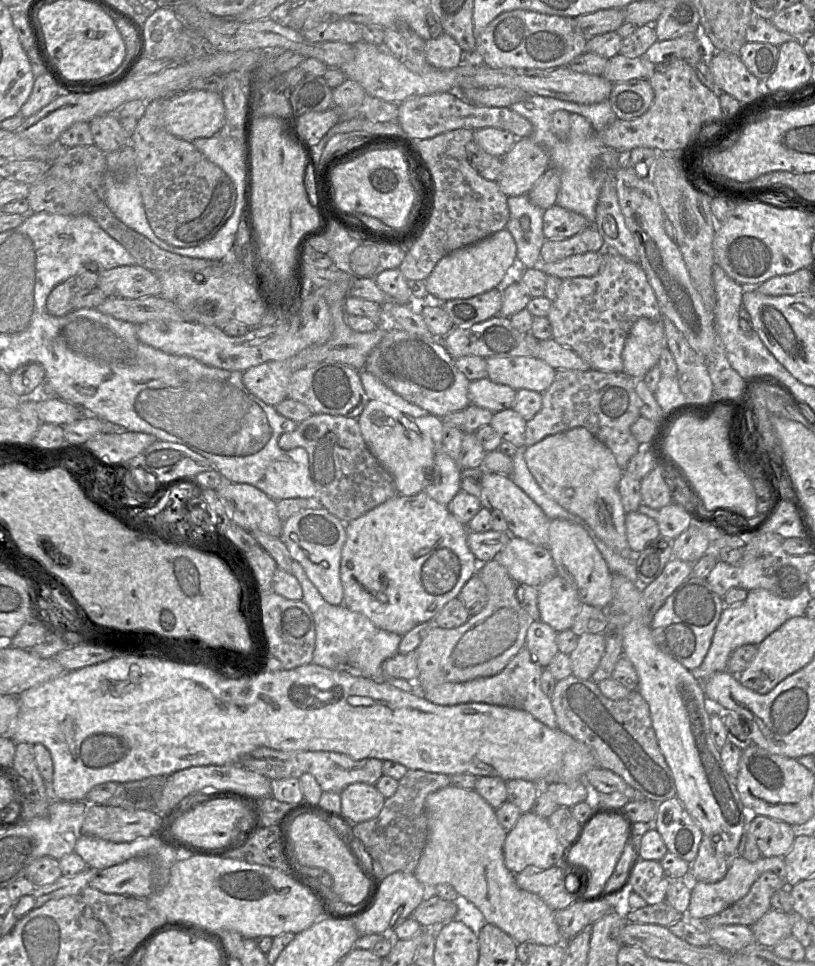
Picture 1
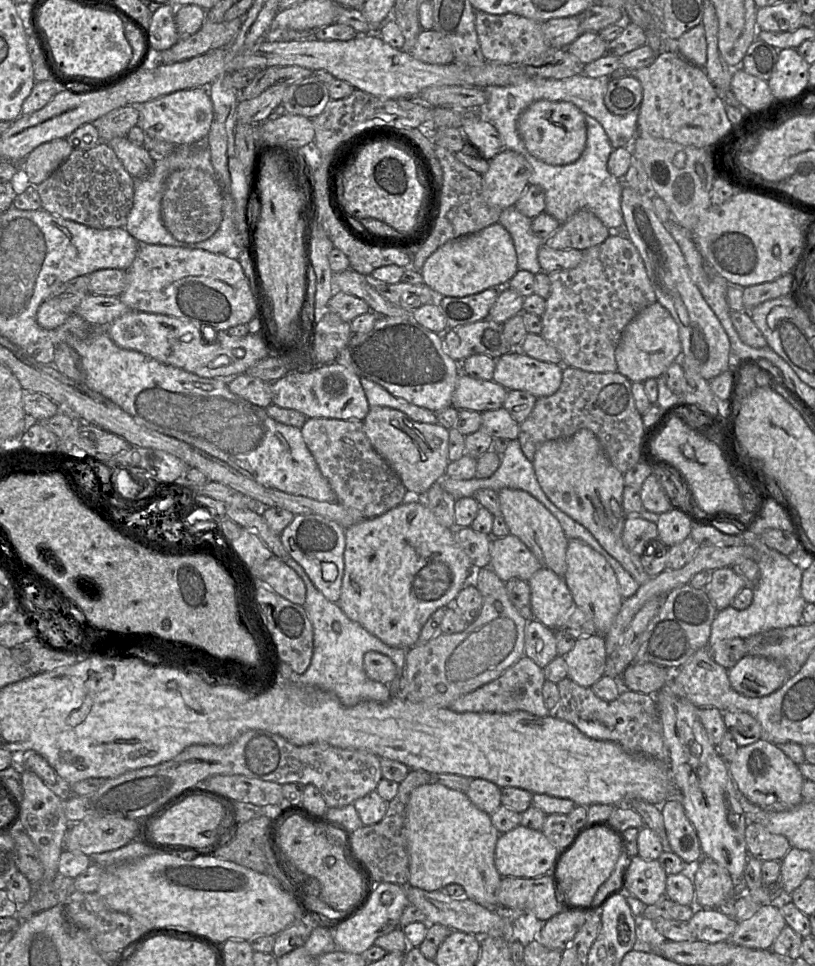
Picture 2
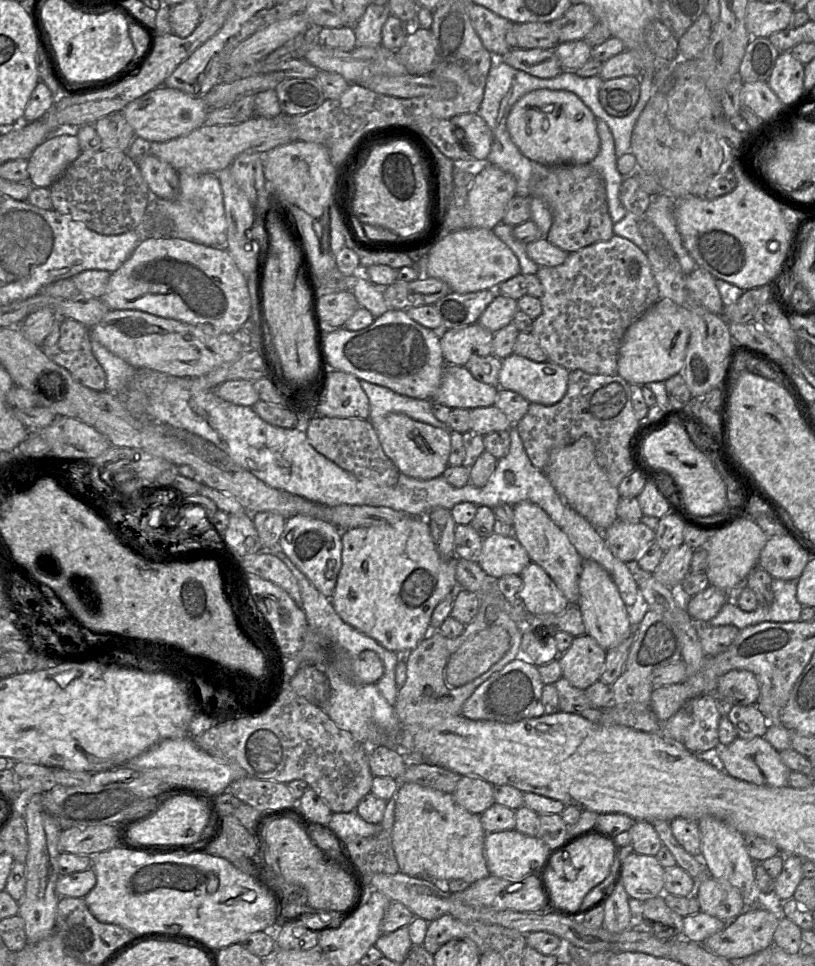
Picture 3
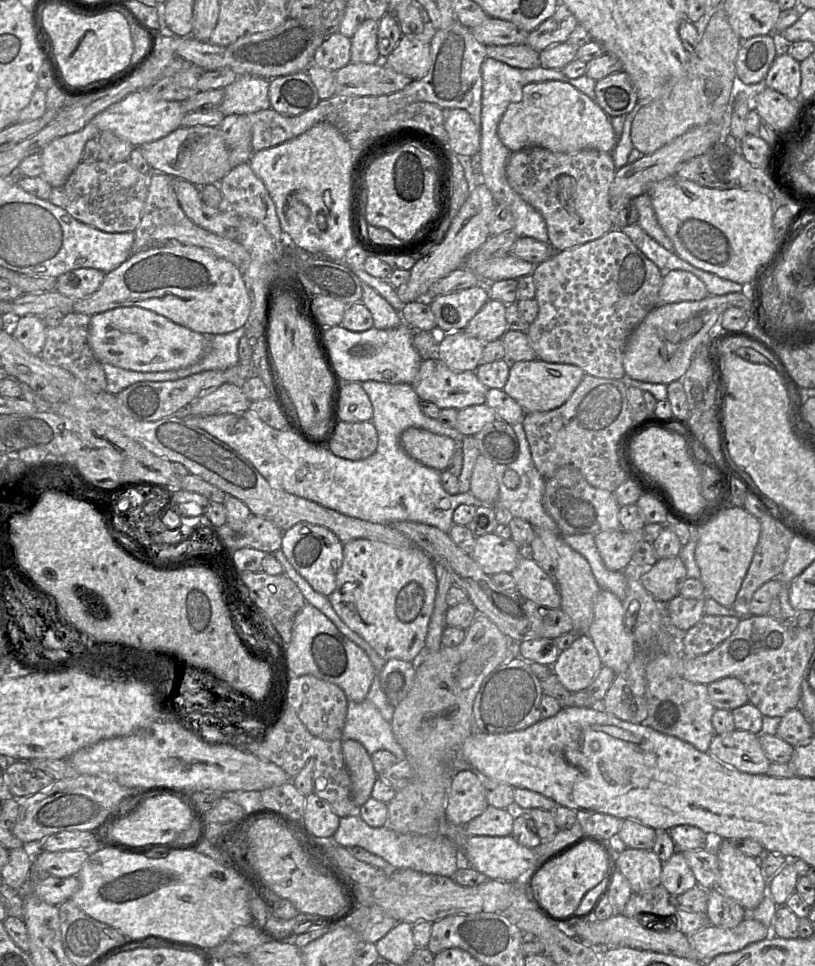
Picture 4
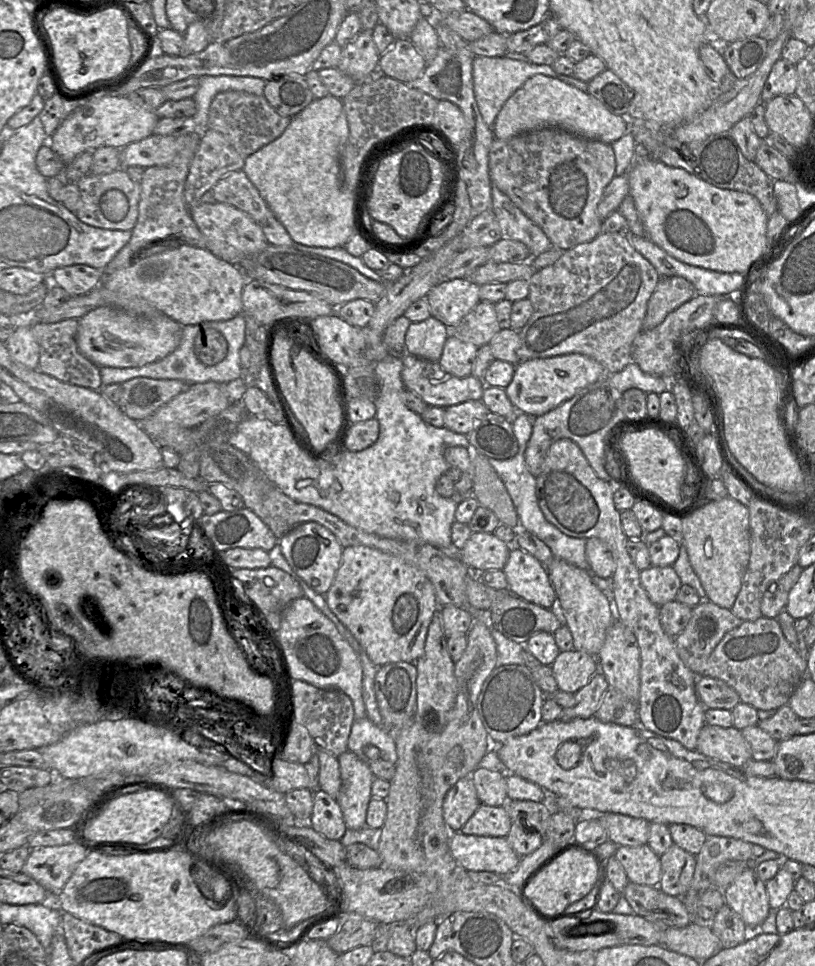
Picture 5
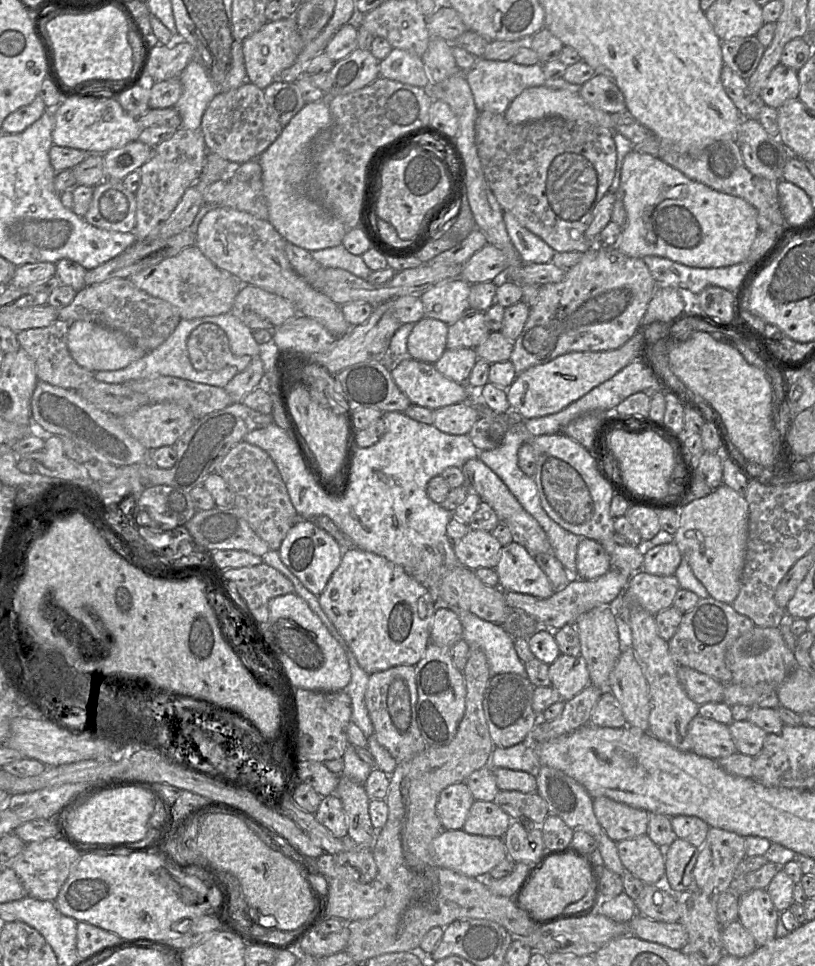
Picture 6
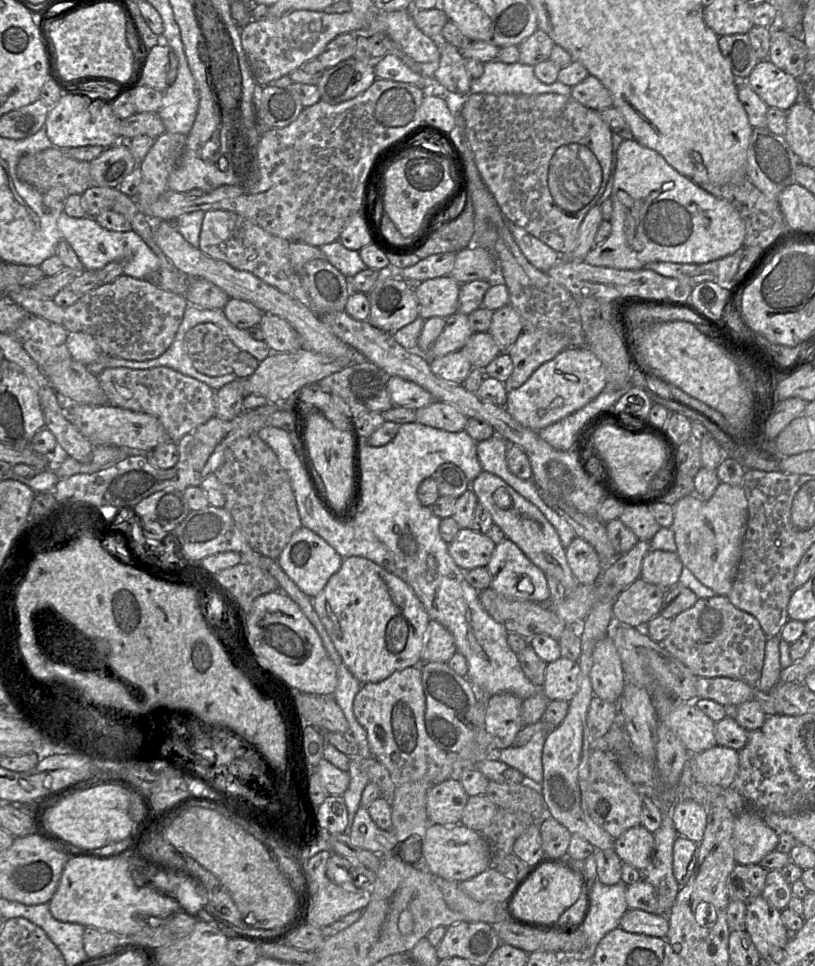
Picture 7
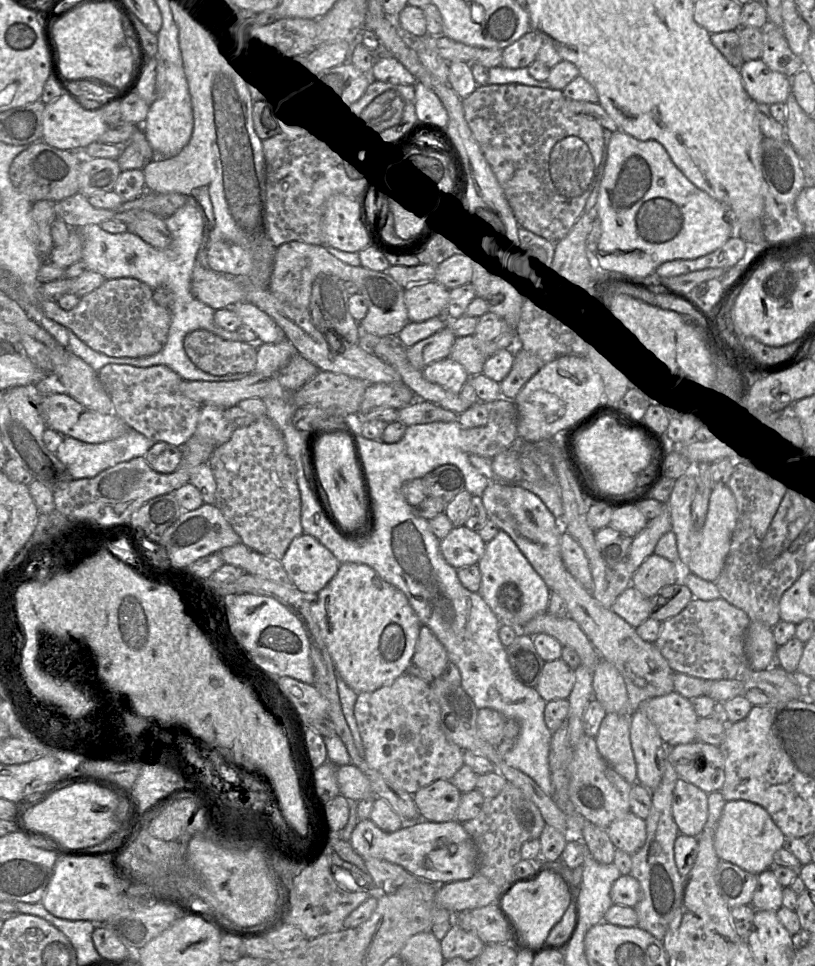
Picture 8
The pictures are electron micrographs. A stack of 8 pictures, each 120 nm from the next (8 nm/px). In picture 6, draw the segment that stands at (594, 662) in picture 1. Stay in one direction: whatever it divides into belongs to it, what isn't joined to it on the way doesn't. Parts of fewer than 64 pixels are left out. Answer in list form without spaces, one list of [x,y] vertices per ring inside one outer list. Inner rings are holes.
[[[560,653],[549,665],[551,686],[567,701],[590,684],[586,661],[581,655],[570,656]]]

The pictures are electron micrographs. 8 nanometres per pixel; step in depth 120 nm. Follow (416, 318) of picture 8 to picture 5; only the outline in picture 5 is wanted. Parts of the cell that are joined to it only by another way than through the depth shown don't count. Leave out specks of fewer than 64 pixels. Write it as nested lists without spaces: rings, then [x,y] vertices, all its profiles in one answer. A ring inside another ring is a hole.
[[[467,278],[439,283],[425,298],[431,316],[447,328],[454,328],[480,302],[479,288]]]

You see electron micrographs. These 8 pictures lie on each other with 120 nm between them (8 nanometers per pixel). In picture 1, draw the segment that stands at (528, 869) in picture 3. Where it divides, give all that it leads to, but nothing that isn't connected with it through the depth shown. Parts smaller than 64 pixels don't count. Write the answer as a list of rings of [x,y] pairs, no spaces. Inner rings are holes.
[[[529,811],[522,813],[513,828],[508,831],[504,842],[504,862],[514,874],[521,873],[525,869],[548,869],[561,864],[564,845],[557,832],[550,826],[548,819]]]

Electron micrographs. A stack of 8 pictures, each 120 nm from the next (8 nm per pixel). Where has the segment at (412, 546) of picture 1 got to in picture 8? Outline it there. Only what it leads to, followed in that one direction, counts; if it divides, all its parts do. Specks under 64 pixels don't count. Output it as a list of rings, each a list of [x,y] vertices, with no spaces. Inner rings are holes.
[[[341,563],[336,574],[318,592],[316,601],[310,606],[310,611],[336,671],[356,692],[374,691],[389,685],[397,677],[406,673],[415,652],[421,622],[405,594],[382,579],[370,566]]]

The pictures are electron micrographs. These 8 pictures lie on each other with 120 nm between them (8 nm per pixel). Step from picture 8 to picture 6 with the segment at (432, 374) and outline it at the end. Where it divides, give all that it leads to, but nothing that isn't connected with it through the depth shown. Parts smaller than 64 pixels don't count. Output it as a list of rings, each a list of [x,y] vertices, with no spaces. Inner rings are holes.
[[[473,348],[446,349],[434,365],[447,378],[466,384],[477,359]]]

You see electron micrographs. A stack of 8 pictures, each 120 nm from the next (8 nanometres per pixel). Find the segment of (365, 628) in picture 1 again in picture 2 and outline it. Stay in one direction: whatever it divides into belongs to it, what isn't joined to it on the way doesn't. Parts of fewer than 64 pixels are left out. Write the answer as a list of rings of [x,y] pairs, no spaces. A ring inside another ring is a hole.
[[[288,554],[282,559],[303,580],[306,588],[306,598],[303,607],[313,627],[313,653],[307,670],[297,676],[297,682],[315,686],[328,691],[347,706],[352,707],[362,701],[387,702],[392,696],[400,697],[399,684],[405,664],[408,648],[392,647],[385,644],[360,624],[349,619],[337,603],[331,602],[313,585],[304,569]],[[376,651],[384,654],[394,662],[397,674],[389,684],[370,679],[363,666],[364,654]]]

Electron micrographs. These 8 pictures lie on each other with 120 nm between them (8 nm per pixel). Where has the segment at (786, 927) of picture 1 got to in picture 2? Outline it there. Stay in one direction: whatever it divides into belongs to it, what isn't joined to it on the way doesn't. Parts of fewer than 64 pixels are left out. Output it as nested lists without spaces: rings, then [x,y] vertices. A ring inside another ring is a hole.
[[[762,906],[751,918],[738,923],[730,940],[722,942],[731,942],[750,949],[771,949],[786,925],[778,907]]]

